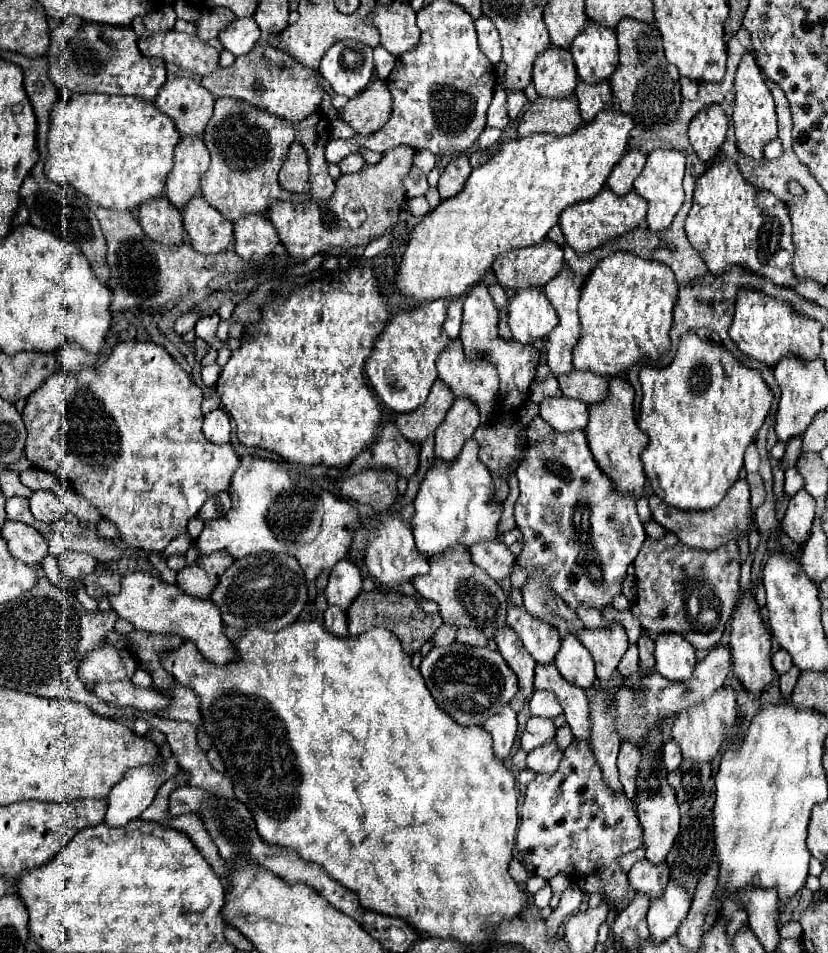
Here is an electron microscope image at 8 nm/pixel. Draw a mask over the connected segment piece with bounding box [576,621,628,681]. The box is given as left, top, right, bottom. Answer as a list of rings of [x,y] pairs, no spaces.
[[[620,621],[602,629],[588,629],[576,633],[576,639],[590,651],[596,663],[596,675],[600,681],[608,681],[618,667],[618,661],[628,649],[628,637]]]

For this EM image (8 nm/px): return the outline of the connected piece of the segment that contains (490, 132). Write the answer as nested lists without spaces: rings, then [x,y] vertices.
[[[486,127],[484,131],[482,131],[482,135],[478,137],[478,141],[480,141],[480,147],[482,149],[488,149],[490,145],[494,145],[498,139],[500,139],[500,129],[492,129],[492,127]]]

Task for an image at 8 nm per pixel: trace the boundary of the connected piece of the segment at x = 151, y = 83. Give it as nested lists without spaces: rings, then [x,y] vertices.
[[[84,21],[76,37],[56,43],[48,51],[50,77],[58,87],[72,93],[108,93],[136,95],[152,101],[166,81],[166,69],[160,59],[144,57],[136,45],[138,37],[132,27],[114,27]]]

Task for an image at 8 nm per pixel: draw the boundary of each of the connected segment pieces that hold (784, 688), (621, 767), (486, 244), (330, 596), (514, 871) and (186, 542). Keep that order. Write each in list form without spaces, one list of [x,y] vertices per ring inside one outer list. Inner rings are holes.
[[[794,665],[788,673],[780,675],[780,691],[782,691],[784,695],[790,695],[790,693],[792,693],[792,689],[794,689],[794,685],[796,685],[796,679],[798,679],[798,673],[800,673],[800,669]]]
[[[624,741],[620,745],[618,753],[618,773],[624,787],[624,793],[628,799],[634,799],[636,795],[636,775],[638,775],[638,761],[640,761],[640,749],[632,745],[630,741]]]
[[[608,107],[602,109],[594,121],[582,123],[574,133],[566,137],[556,137],[552,133],[534,133],[530,137],[520,137],[504,143],[488,163],[472,169],[464,189],[458,195],[442,201],[414,227],[396,277],[400,293],[416,299],[418,303],[460,297],[468,293],[472,285],[476,285],[476,281],[492,267],[492,261],[498,255],[524,245],[528,247],[542,243],[546,239],[546,233],[558,223],[560,213],[568,205],[592,199],[604,187],[612,167],[626,153],[632,129],[634,121],[628,113]]]
[[[348,559],[338,561],[330,573],[330,581],[326,587],[328,603],[348,609],[352,599],[356,599],[356,595],[360,593],[360,589],[362,589],[362,577],[356,565]]]
[[[512,859],[512,861],[510,861],[510,875],[512,875],[512,879],[514,879],[516,883],[524,883],[524,881],[530,877],[530,873],[526,871],[526,867],[524,867],[518,859]]]
[[[182,533],[182,535],[178,535],[176,539],[170,541],[170,545],[162,551],[162,555],[166,557],[166,555],[170,555],[170,553],[174,553],[174,555],[178,555],[178,553],[186,553],[186,549],[190,547],[190,541],[192,541],[192,537],[190,537],[188,533]]]

